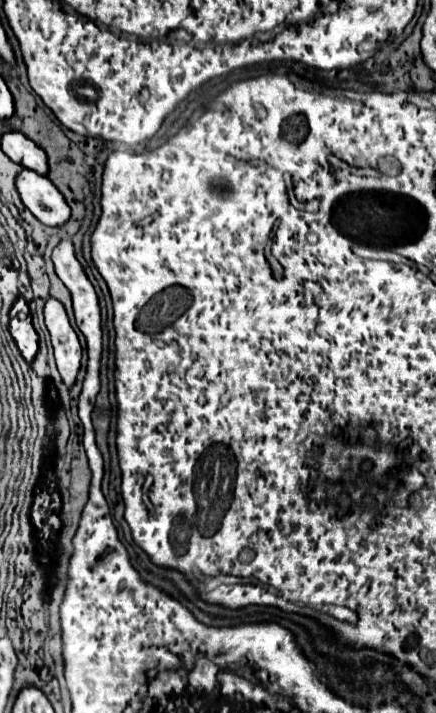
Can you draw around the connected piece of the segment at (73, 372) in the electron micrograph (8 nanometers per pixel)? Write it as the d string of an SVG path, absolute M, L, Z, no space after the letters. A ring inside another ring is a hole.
M47 299L43 313L45 313L45 325L51 333L57 369L63 377L63 383L67 387L73 387L81 367L81 347L77 333L73 331L69 317L57 299Z

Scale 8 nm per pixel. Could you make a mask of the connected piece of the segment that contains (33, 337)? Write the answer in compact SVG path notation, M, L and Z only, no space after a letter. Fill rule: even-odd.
M17 299L15 305L11 307L11 313L9 313L9 329L11 329L11 335L21 351L21 355L25 357L27 363L33 363L37 351L39 351L39 335L31 323L31 313L29 313L29 307L27 307L27 301L25 299Z

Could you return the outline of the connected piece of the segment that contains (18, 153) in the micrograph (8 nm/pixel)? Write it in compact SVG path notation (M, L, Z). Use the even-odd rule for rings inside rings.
M5 133L1 139L1 147L5 151L5 155L19 163L25 169L31 169L39 175L47 175L49 173L49 165L47 165L47 153L37 147L31 139L27 139L23 133Z

